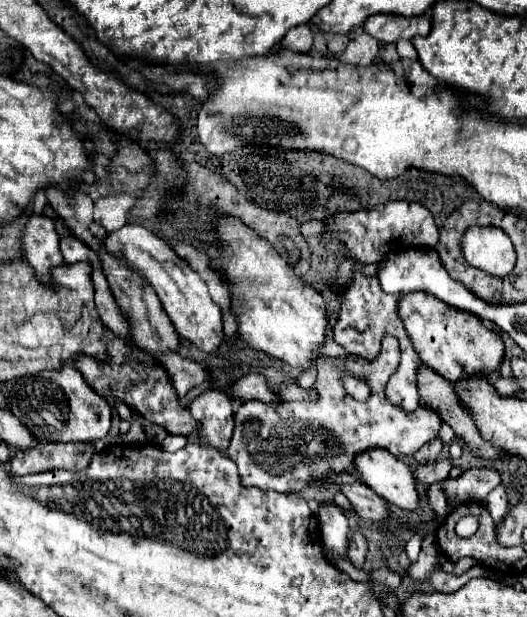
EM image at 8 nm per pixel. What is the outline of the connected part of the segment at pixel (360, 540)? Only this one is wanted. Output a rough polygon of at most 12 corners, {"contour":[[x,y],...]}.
{"contour":[[353,533],[349,559],[363,569],[367,541],[361,533]]}

